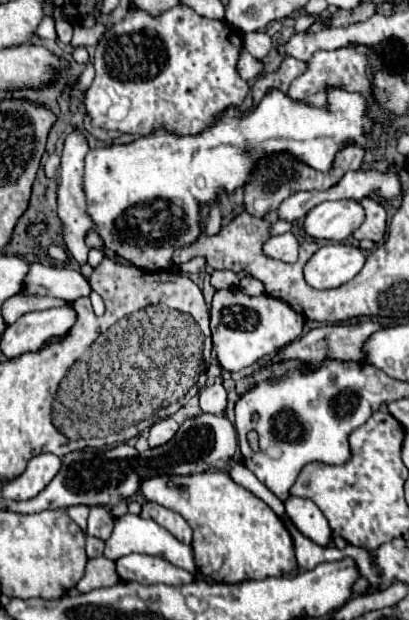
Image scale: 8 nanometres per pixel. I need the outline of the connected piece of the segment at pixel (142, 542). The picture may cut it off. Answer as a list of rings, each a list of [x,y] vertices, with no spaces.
[[[126,513],[122,517],[116,519],[114,523],[114,531],[110,535],[110,539],[106,541],[106,549],[104,555],[112,561],[118,561],[124,555],[132,555],[132,553],[142,553],[142,555],[152,555],[152,557],[162,557],[168,563],[172,563],[174,567],[180,569],[190,569],[192,573],[196,573],[196,565],[194,565],[194,555],[192,555],[192,547],[180,543],[176,537],[172,537],[162,525],[158,525],[152,519],[144,519],[140,515],[132,515]]]

